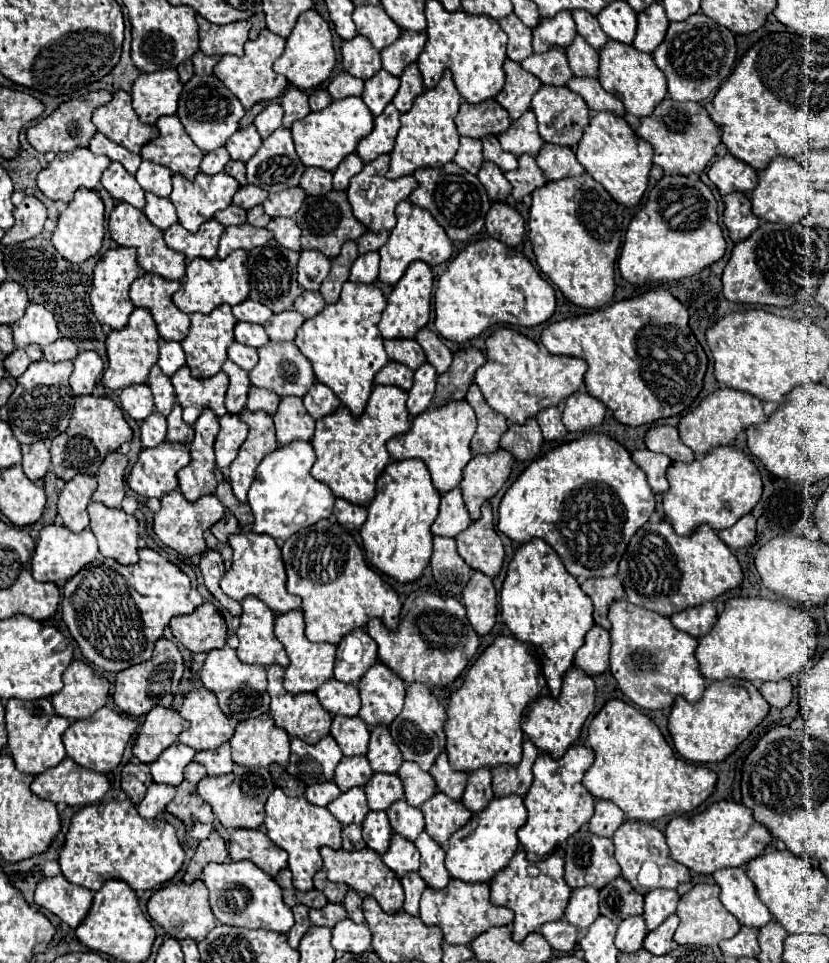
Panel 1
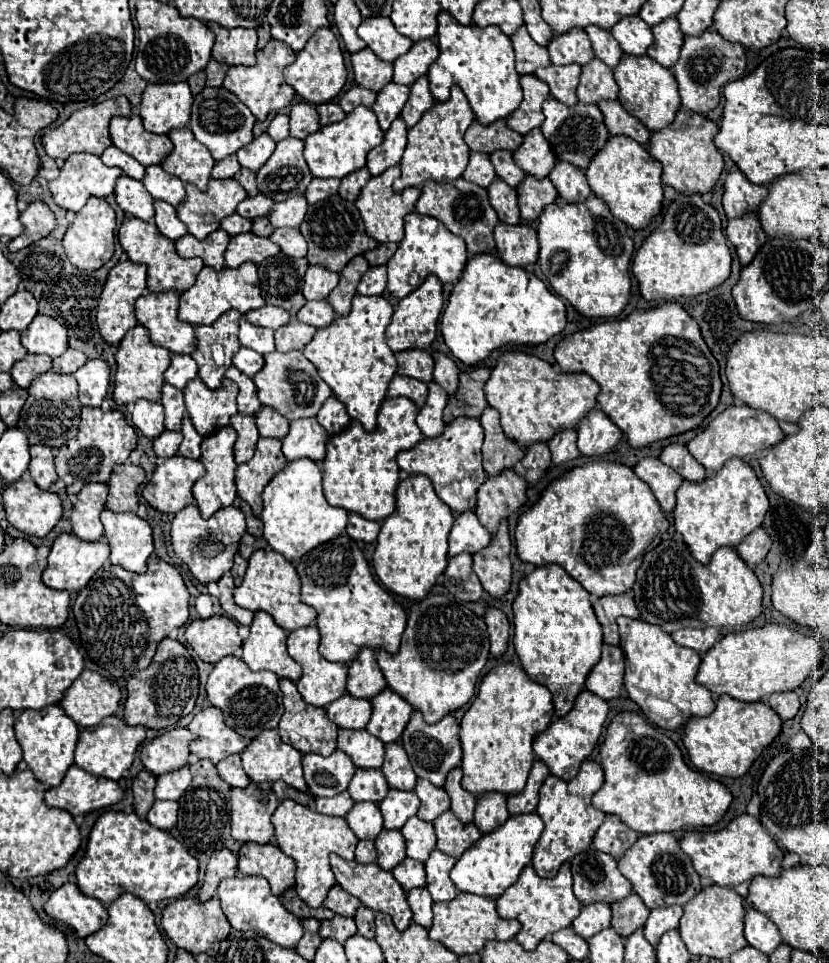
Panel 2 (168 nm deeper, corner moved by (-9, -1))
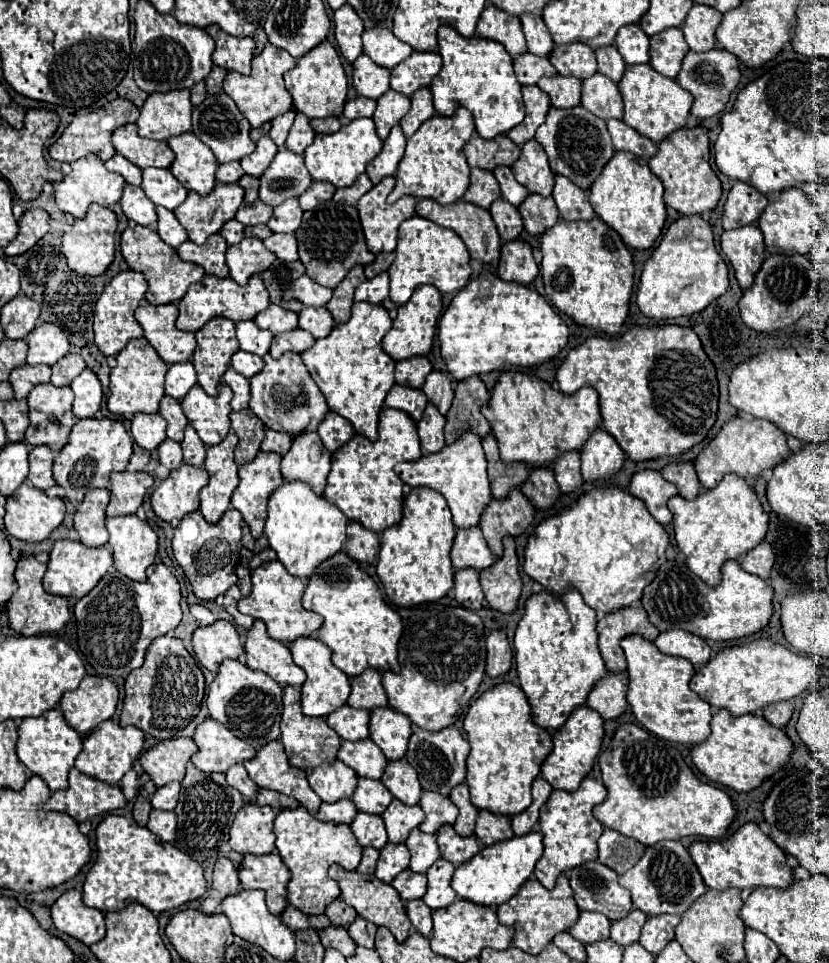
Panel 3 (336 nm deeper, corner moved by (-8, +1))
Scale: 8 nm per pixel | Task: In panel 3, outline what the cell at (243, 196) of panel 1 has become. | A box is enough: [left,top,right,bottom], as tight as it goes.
[235,201,273,225]

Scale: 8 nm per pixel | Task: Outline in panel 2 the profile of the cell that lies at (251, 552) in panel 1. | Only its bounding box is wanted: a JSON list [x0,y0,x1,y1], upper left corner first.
[234,549,316,631]

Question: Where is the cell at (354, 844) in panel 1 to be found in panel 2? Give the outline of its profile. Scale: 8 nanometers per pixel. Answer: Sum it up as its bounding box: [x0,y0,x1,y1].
[356,841,376,863]

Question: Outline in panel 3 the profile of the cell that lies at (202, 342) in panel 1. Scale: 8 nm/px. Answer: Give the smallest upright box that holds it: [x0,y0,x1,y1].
[191,317,239,397]

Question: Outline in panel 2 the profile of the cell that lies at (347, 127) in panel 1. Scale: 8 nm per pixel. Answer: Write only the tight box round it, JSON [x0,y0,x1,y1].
[304,107,384,179]

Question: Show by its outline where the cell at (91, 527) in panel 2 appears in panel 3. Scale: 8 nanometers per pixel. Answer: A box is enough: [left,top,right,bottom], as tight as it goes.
[75,489,109,547]

